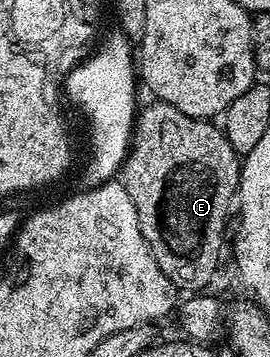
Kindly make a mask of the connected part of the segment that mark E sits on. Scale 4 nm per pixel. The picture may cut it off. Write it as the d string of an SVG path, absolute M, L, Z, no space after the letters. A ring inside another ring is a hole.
M152 101L149 107L141 106L135 118L135 127L132 130L131 147L124 159L124 164L118 172L119 182L123 183L126 193L130 193L130 201L134 201L134 209L138 213L138 225L142 229L142 237L148 242L152 256L158 261L162 273L173 285L184 293L200 293L204 286L216 275L220 267L220 250L224 247L224 230L228 227L228 210L233 210L234 200L240 189L240 165L242 159L230 145L227 135L215 122L195 119L178 109L174 105L166 105L159 101Z

